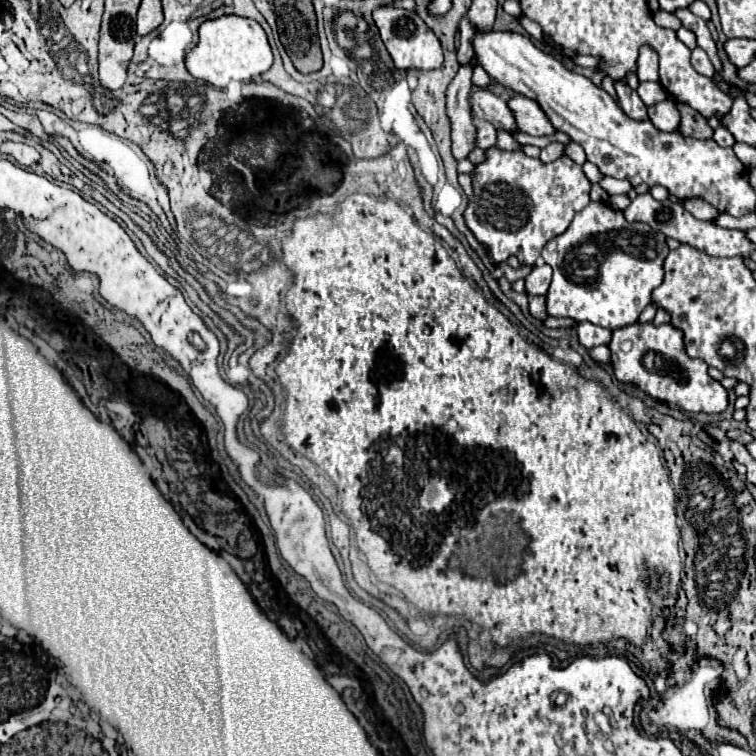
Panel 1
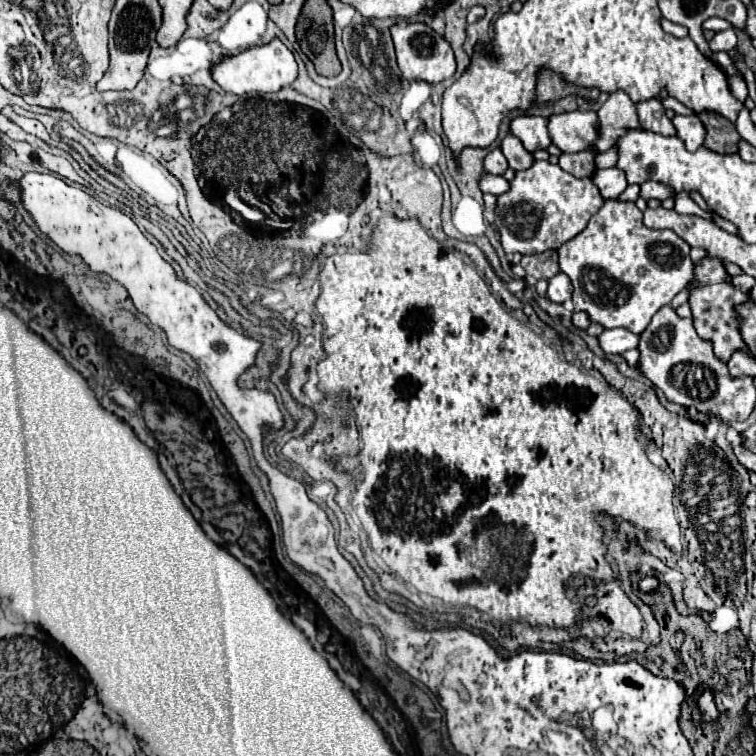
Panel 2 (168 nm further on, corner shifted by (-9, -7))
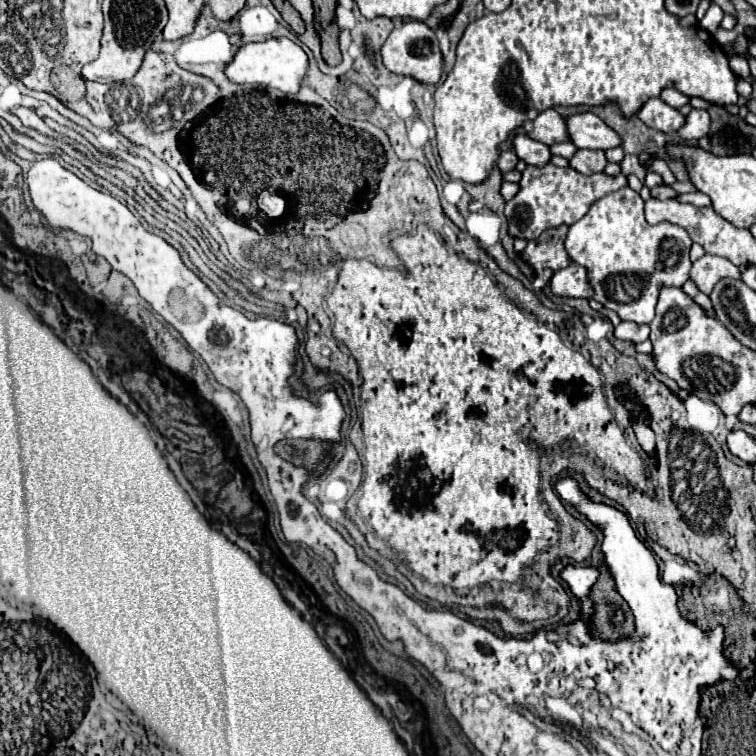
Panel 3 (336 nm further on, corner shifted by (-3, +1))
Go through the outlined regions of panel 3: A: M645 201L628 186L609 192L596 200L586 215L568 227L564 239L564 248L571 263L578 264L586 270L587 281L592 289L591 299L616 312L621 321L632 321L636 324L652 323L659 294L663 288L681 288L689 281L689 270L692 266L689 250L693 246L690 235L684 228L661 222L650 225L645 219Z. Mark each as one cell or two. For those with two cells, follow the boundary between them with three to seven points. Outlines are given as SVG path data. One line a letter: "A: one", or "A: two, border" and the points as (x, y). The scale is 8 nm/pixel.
A: one

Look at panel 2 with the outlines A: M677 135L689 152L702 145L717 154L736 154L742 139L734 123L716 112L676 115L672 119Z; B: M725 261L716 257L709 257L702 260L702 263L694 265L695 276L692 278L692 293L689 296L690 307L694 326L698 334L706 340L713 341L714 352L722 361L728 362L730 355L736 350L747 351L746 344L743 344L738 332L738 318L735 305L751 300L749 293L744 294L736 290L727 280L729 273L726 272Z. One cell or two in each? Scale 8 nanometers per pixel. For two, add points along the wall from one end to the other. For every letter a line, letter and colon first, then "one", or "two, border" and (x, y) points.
A: two, border (698, 115), (706, 130), (703, 144)
B: one

